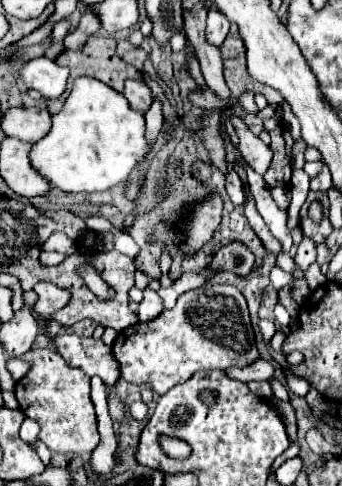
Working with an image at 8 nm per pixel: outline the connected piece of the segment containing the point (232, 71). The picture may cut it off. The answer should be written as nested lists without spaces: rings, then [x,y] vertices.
[[[232,24],[224,44],[220,46],[220,50],[222,50],[222,60],[224,60],[224,78],[226,78],[228,88],[232,90],[234,102],[236,102],[236,98],[242,90],[252,90],[252,92],[264,94],[268,104],[282,104],[284,102],[284,98],[276,90],[268,88],[266,84],[260,84],[258,80],[252,80],[248,76],[246,56],[244,56],[244,42],[240,40],[236,24]]]

